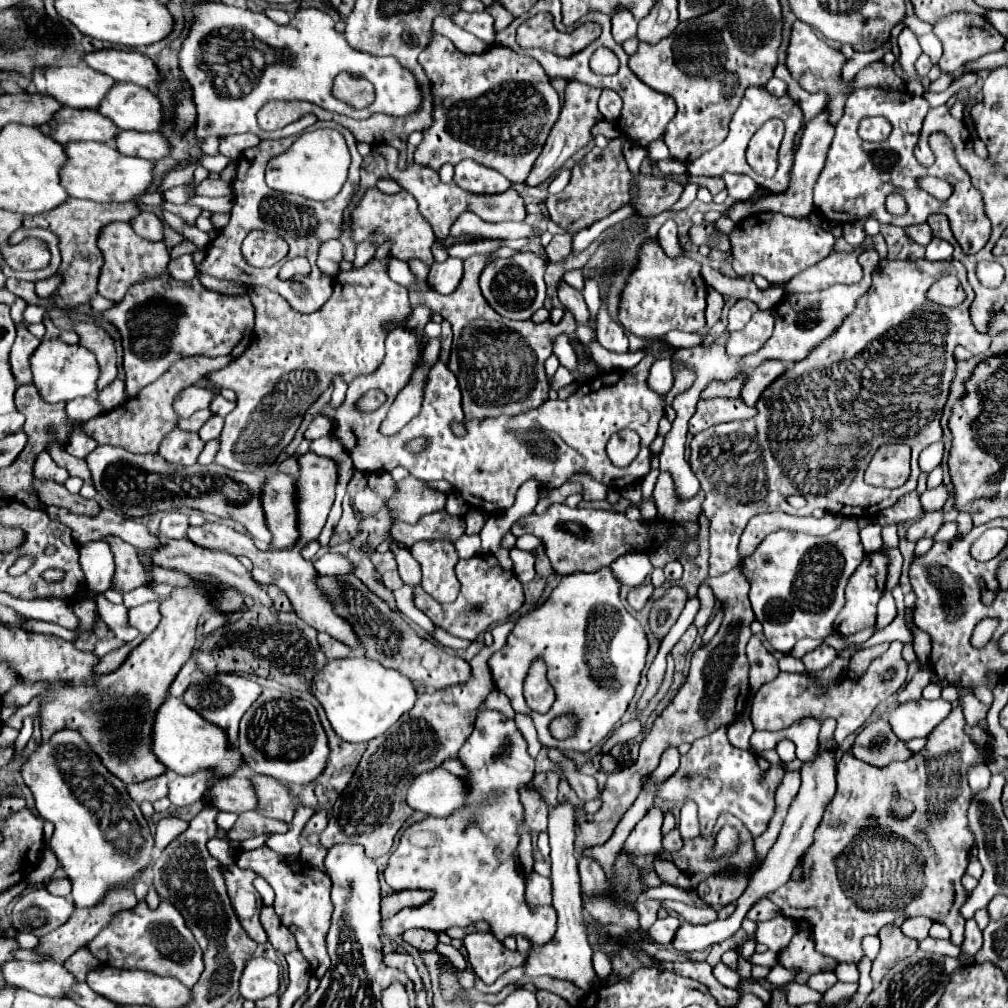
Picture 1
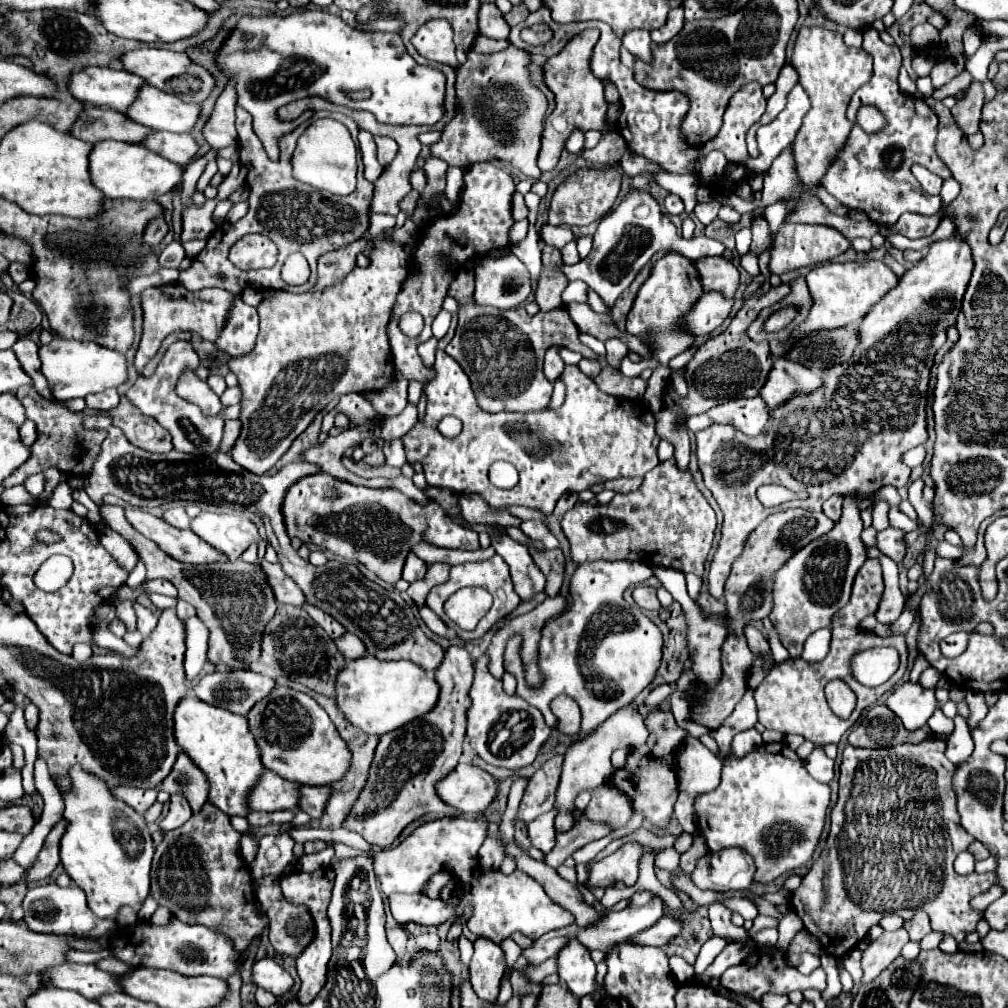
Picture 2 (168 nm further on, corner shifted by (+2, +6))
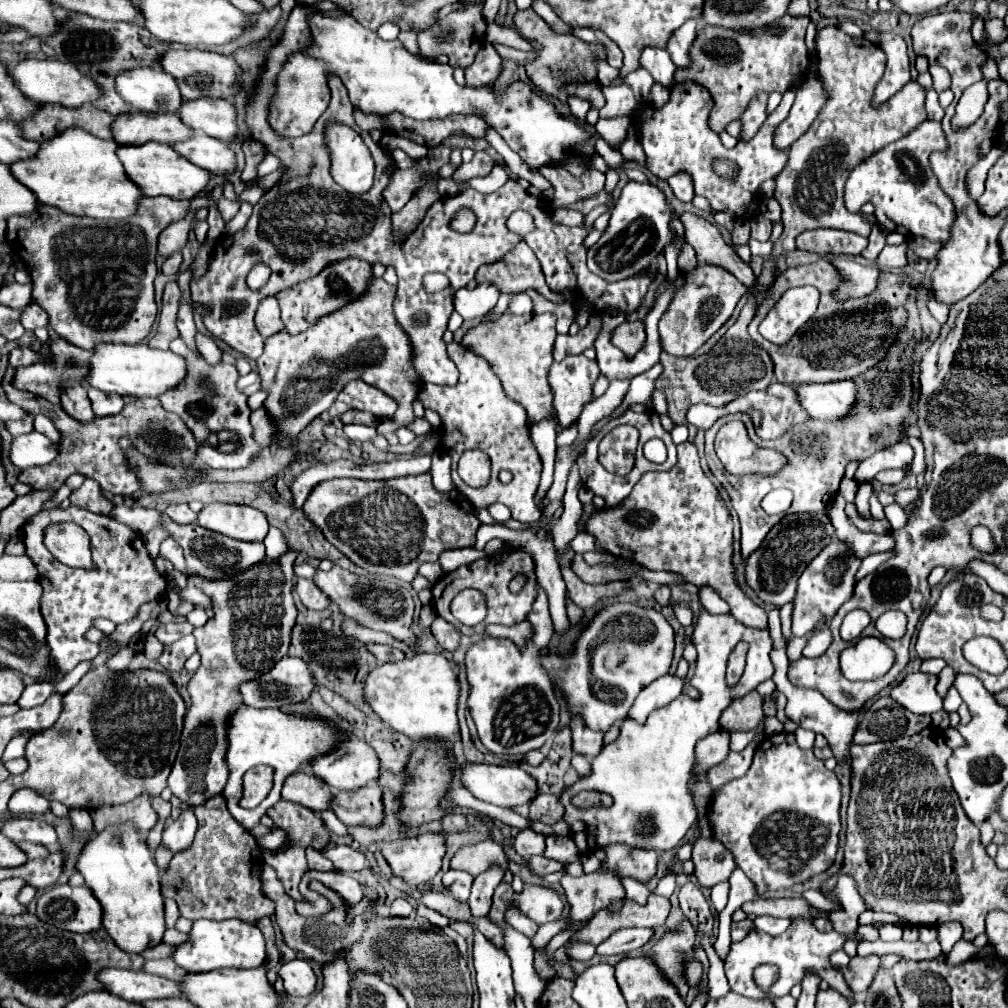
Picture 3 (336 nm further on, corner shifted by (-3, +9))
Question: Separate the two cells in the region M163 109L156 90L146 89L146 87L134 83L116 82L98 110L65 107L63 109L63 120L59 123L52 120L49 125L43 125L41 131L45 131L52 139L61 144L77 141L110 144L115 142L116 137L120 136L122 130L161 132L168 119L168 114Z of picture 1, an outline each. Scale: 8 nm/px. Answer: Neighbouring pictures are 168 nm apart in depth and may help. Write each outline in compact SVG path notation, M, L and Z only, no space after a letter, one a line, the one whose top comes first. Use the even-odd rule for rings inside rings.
M116 82L98 108L121 130L161 132L168 119L156 90L140 85Z
M63 109L63 120L49 125L43 125L41 131L48 133L52 139L61 144L77 141L91 141L98 143L113 143L120 136L122 130L112 119L104 117L98 110Z

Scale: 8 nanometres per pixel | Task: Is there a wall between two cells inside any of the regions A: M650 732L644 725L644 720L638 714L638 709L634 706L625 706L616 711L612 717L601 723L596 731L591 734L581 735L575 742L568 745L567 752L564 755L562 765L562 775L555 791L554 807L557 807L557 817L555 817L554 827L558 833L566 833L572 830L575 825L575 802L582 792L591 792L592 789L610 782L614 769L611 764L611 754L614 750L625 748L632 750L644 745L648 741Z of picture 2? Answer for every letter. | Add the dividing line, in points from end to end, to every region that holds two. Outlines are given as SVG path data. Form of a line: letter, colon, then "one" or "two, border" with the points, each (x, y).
A: one

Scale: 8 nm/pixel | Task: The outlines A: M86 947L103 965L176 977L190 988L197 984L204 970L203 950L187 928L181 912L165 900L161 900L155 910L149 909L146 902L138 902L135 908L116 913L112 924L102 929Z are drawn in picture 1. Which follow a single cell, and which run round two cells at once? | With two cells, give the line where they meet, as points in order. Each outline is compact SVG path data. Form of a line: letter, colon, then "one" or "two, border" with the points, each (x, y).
A: one

